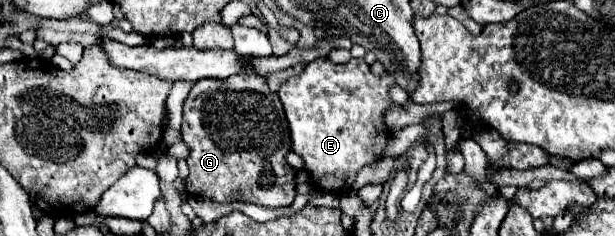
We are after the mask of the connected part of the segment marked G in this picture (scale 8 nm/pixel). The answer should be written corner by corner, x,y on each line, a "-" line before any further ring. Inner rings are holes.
257,75
229,77
229,79
205,79
197,81
183,105
183,133
181,139
189,147
189,177
185,189
193,197
213,199
229,203
229,195
241,191
247,203
263,207
287,207
295,199
295,169
287,165
285,155
291,151
291,139
287,133
287,121
277,93
267,87
267,81

